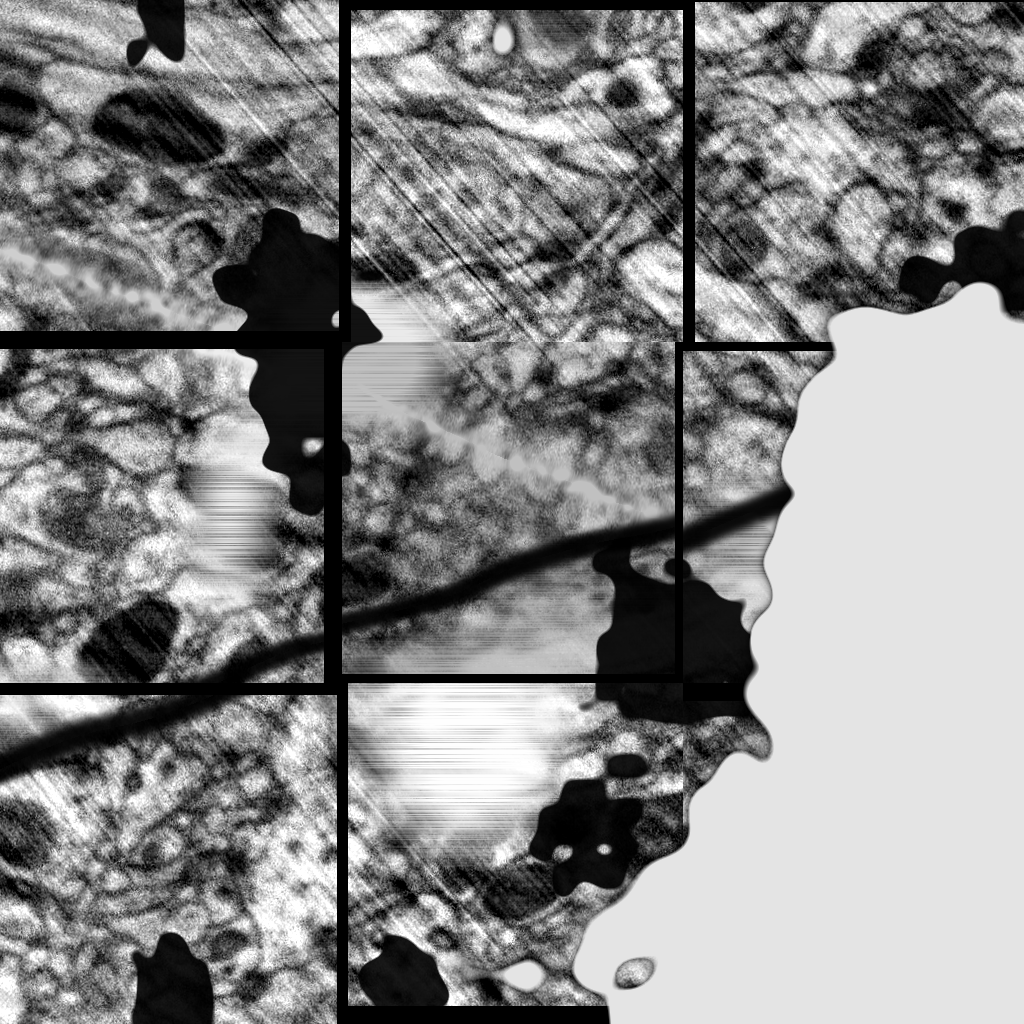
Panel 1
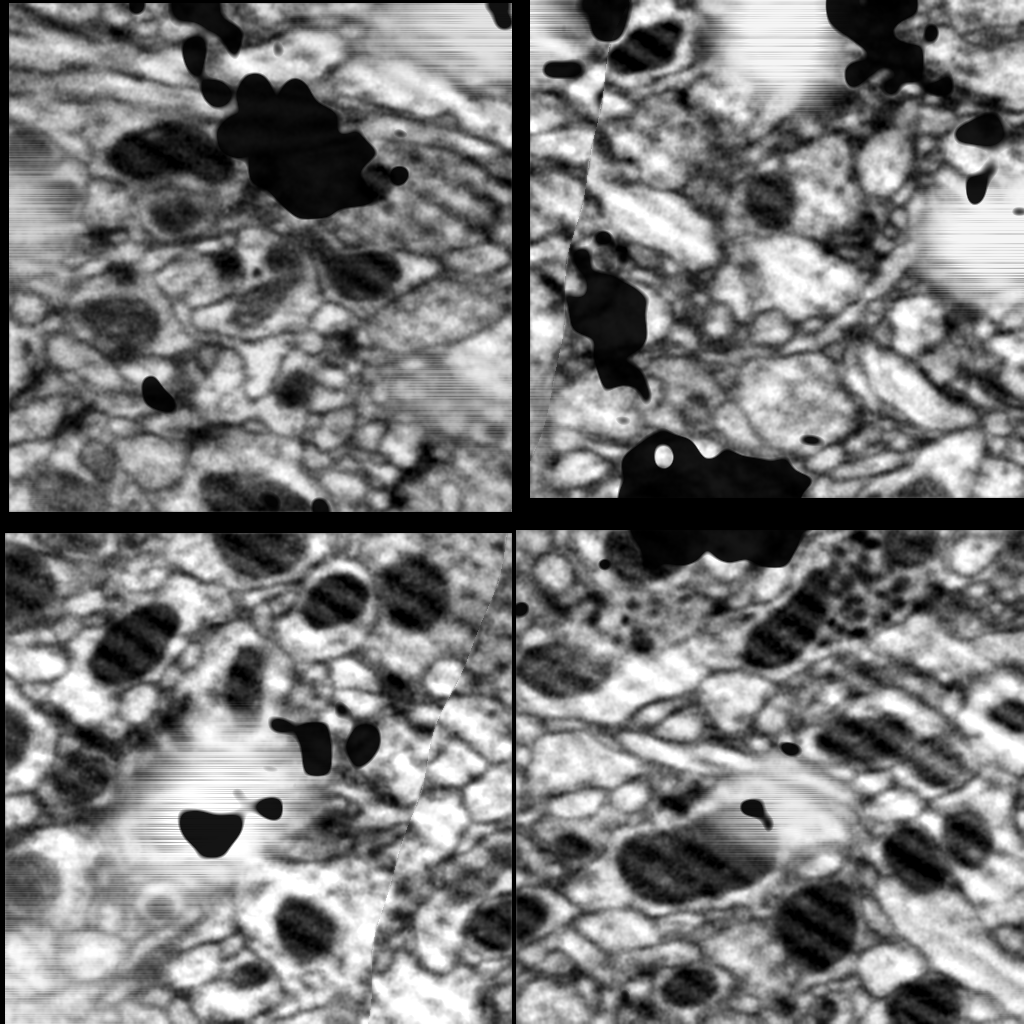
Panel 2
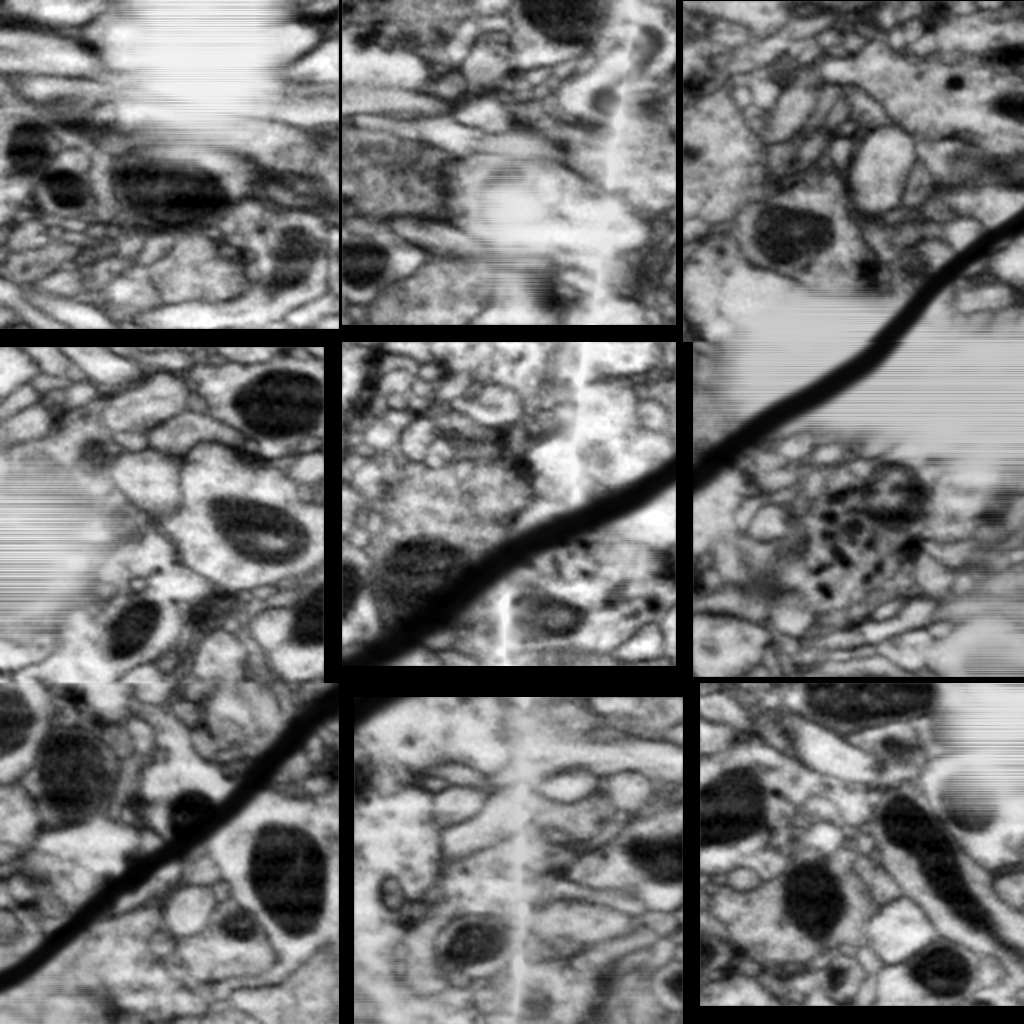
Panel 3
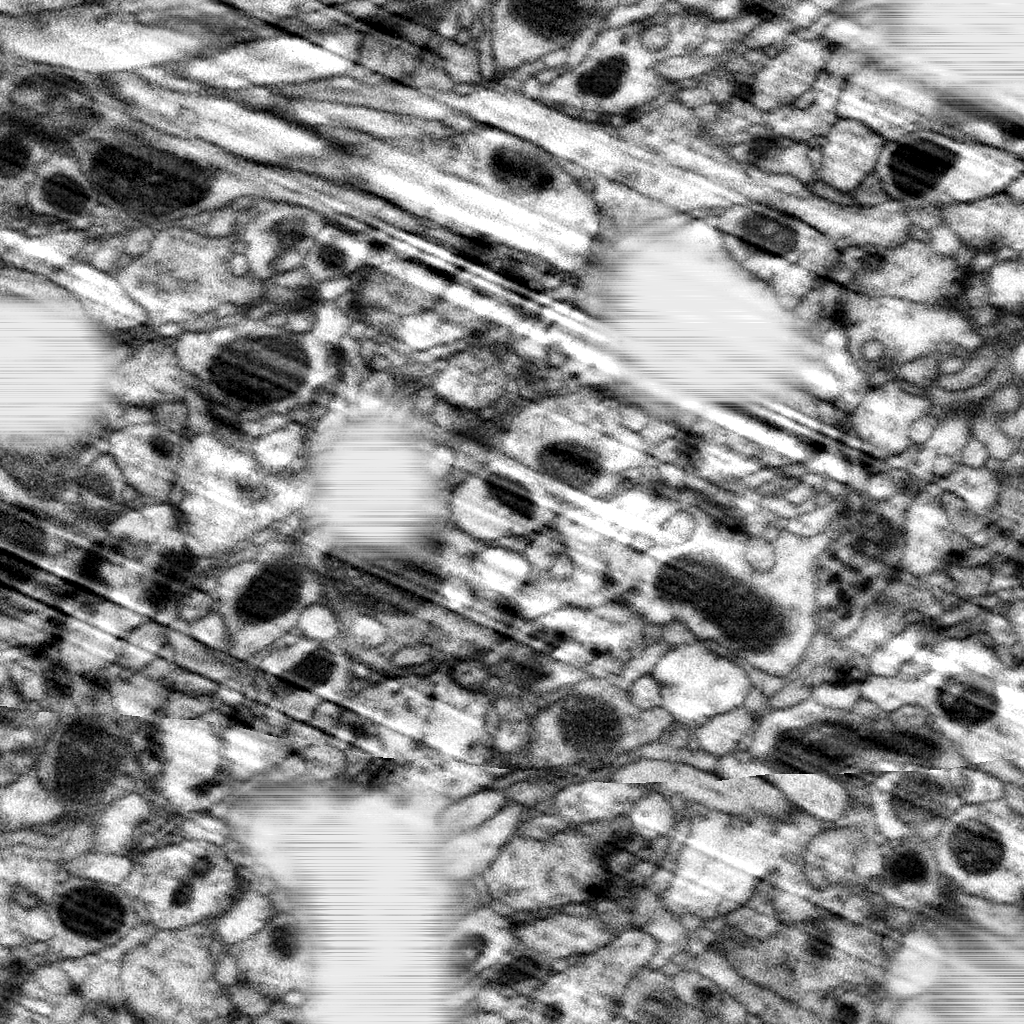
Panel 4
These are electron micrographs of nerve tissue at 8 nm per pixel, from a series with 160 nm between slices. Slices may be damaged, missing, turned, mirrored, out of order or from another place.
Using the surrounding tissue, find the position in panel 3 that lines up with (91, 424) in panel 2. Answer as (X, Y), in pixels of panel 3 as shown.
(76, 430)

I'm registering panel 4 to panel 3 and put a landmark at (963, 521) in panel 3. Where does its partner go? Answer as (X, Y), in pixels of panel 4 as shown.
(945, 562)

